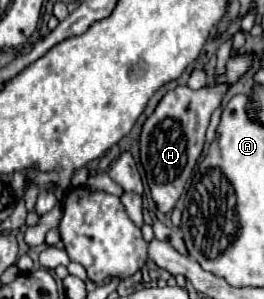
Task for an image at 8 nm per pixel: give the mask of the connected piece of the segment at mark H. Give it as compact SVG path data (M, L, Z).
M213 84L201 90L191 90L189 86L177 86L175 90L167 92L155 112L147 118L141 132L141 164L147 172L147 182L151 188L151 196L161 212L171 212L173 204L179 200L185 182L189 180L197 158L203 152L205 144L205 130L209 118L215 108L219 108L223 94L227 92L229 84Z

